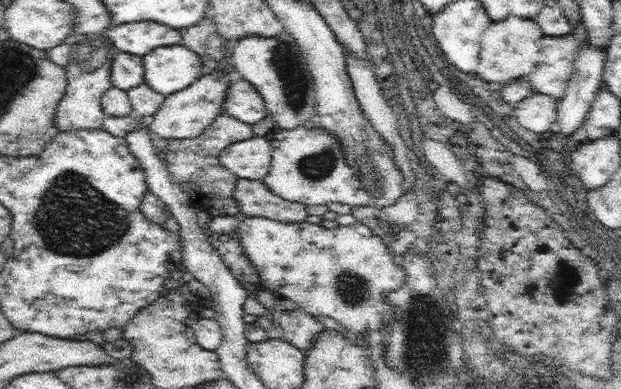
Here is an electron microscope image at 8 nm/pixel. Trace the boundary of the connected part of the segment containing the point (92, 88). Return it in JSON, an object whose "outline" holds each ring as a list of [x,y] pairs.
{"outline":[[[86,35],[79,37],[77,43],[70,48],[70,62],[65,67],[67,73],[67,88],[54,115],[55,126],[60,133],[72,130],[102,129],[104,112],[101,99],[106,90],[111,88],[111,60],[120,52],[109,39],[102,36]]]}

